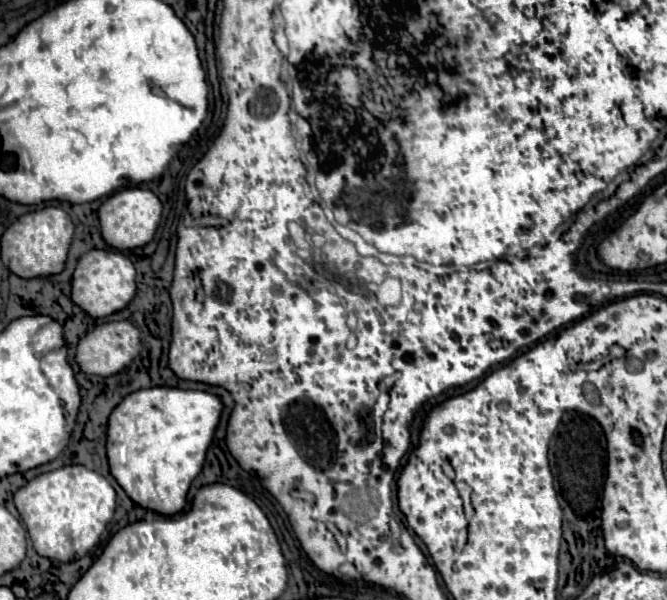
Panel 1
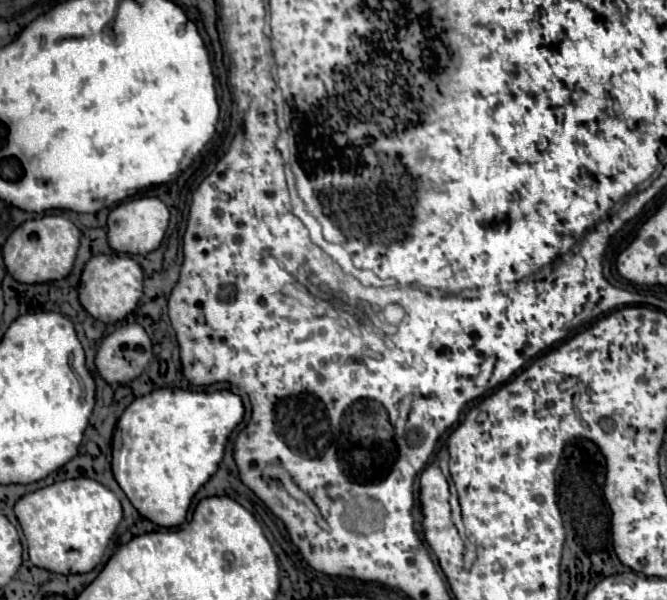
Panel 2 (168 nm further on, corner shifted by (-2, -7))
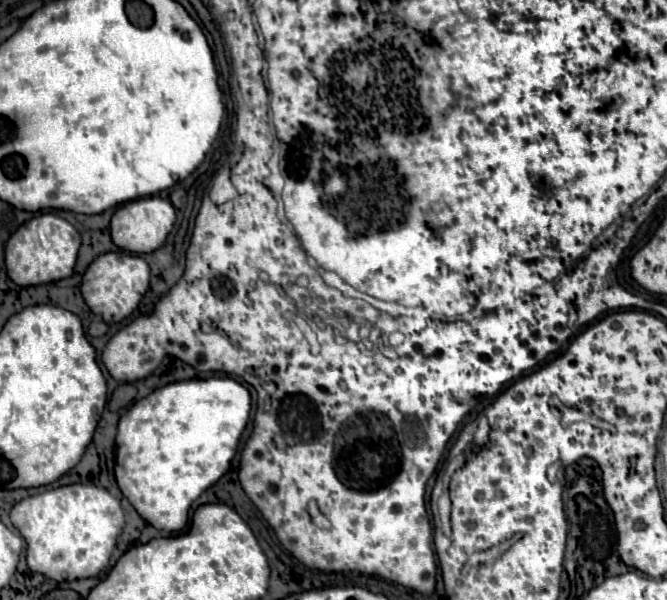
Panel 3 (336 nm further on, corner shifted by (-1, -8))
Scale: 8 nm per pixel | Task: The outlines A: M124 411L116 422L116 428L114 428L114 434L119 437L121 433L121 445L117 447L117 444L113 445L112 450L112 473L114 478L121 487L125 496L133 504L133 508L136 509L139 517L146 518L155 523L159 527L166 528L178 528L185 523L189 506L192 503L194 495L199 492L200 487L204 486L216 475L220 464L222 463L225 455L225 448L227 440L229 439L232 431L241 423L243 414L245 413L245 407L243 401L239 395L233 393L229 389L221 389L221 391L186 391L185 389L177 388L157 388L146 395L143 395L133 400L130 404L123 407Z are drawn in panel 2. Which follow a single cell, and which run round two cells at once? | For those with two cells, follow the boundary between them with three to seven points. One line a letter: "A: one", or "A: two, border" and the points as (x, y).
A: one

